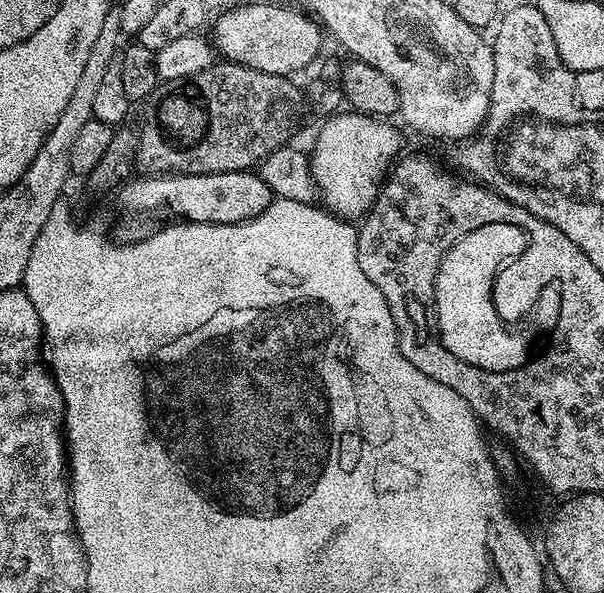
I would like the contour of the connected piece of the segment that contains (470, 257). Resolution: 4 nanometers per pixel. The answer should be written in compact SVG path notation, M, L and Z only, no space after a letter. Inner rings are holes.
M482 224L476 234L470 232L458 240L440 265L436 282L437 326L444 326L444 342L448 342L460 358L468 358L468 362L476 362L476 366L508 370L508 366L516 366L516 362L524 358L524 342L516 342L512 334L504 334L504 330L496 326L496 318L488 318L488 310L484 310L484 306L488 306L492 270L514 260L516 250L520 250L520 230ZM460 310L464 310L464 314L460 314Z

